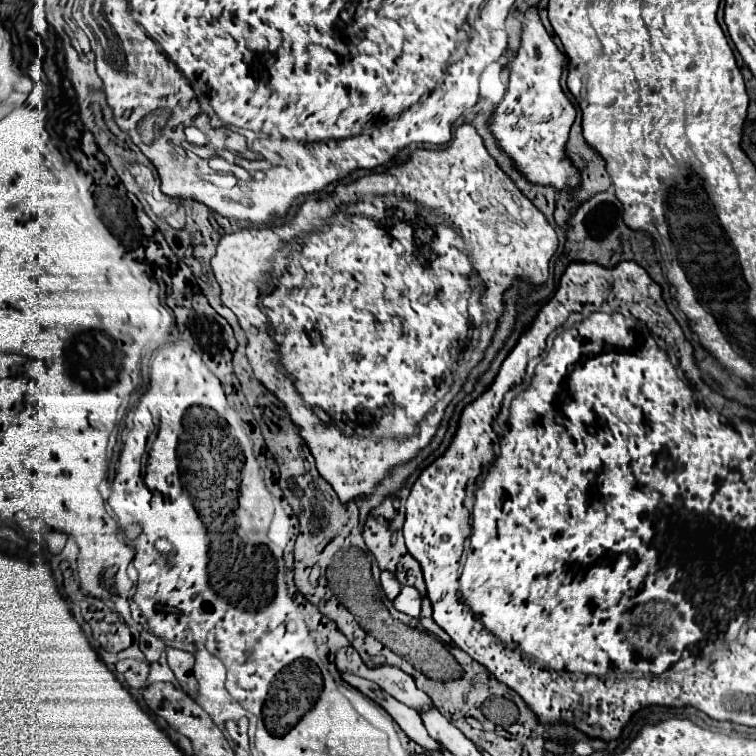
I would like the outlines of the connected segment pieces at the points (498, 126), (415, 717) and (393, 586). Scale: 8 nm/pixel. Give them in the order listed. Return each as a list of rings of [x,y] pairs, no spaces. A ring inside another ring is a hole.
[[[533,10],[527,16],[521,48],[511,62],[509,86],[503,100],[495,108],[491,120],[491,132],[495,134],[499,146],[515,160],[517,168],[535,184],[551,184],[555,190],[565,186],[577,188],[577,170],[565,156],[565,142],[569,128],[575,120],[575,106],[561,90],[561,74],[567,66],[567,56],[559,52],[551,36],[545,32],[539,14]]]
[[[341,674],[345,682],[349,682],[351,686],[355,686],[357,690],[361,690],[365,696],[369,696],[371,700],[375,700],[379,706],[383,706],[391,718],[401,726],[401,730],[413,738],[421,748],[425,748],[427,752],[443,752],[443,746],[439,746],[437,740],[433,740],[429,736],[429,732],[423,726],[423,720],[419,716],[417,710],[411,710],[409,706],[403,706],[399,700],[395,700],[393,696],[389,696],[387,692],[379,690],[379,686],[375,686],[373,682],[353,676],[353,674]]]
[[[383,570],[383,572],[381,572],[381,588],[383,588],[385,596],[387,596],[389,600],[393,600],[393,598],[399,594],[401,584],[397,582],[397,578],[395,578],[393,574],[389,574],[387,570]]]

